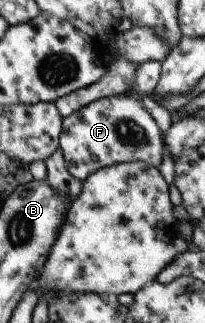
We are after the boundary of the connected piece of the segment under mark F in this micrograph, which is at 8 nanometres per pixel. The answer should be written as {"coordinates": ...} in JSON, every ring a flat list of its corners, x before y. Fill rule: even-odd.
{"coordinates":[[159,62,139,64,135,70,134,88,129,94,88,103,62,118,58,146,62,149,66,168,73,177,82,181,98,169,129,162,158,167,164,149,162,131,150,113,143,109,140,99,152,95,159,74]]}

